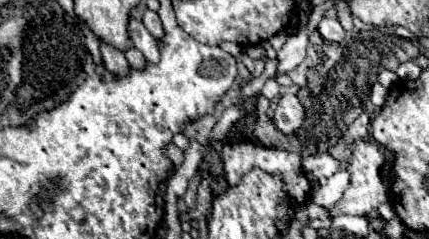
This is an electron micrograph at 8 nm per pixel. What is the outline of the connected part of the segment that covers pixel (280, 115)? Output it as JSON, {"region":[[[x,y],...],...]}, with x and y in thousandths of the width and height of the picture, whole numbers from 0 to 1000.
{"region":[[[660,397],[641,456],[641,523],[664,565],[688,556],[711,515],[711,456],[697,431],[692,397]]]}

